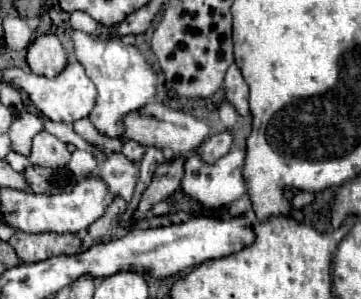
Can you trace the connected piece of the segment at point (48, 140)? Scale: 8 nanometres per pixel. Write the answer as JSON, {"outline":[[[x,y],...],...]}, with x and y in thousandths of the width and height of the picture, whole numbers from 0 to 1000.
{"outline":[[[116,435],[89,468],[89,548],[127,562],[172,562],[194,535],[194,508],[177,475],[166,475],[139,441]]]}

